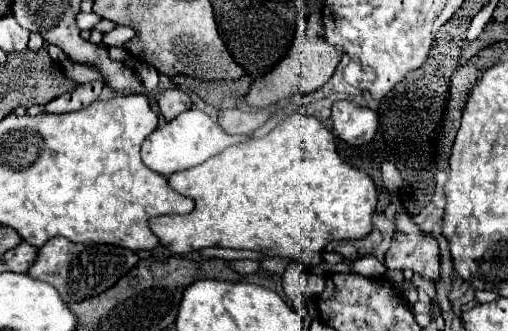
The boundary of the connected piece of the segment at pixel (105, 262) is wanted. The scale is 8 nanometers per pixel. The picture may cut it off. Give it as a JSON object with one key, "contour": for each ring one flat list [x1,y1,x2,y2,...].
{"contour":[[59,236,59,238,51,238,39,250,33,268,29,268,29,276,53,284,59,290,61,298,67,304,73,304,105,292,121,276,125,276,135,264,137,264,137,254,127,248,111,244,75,244]]}

